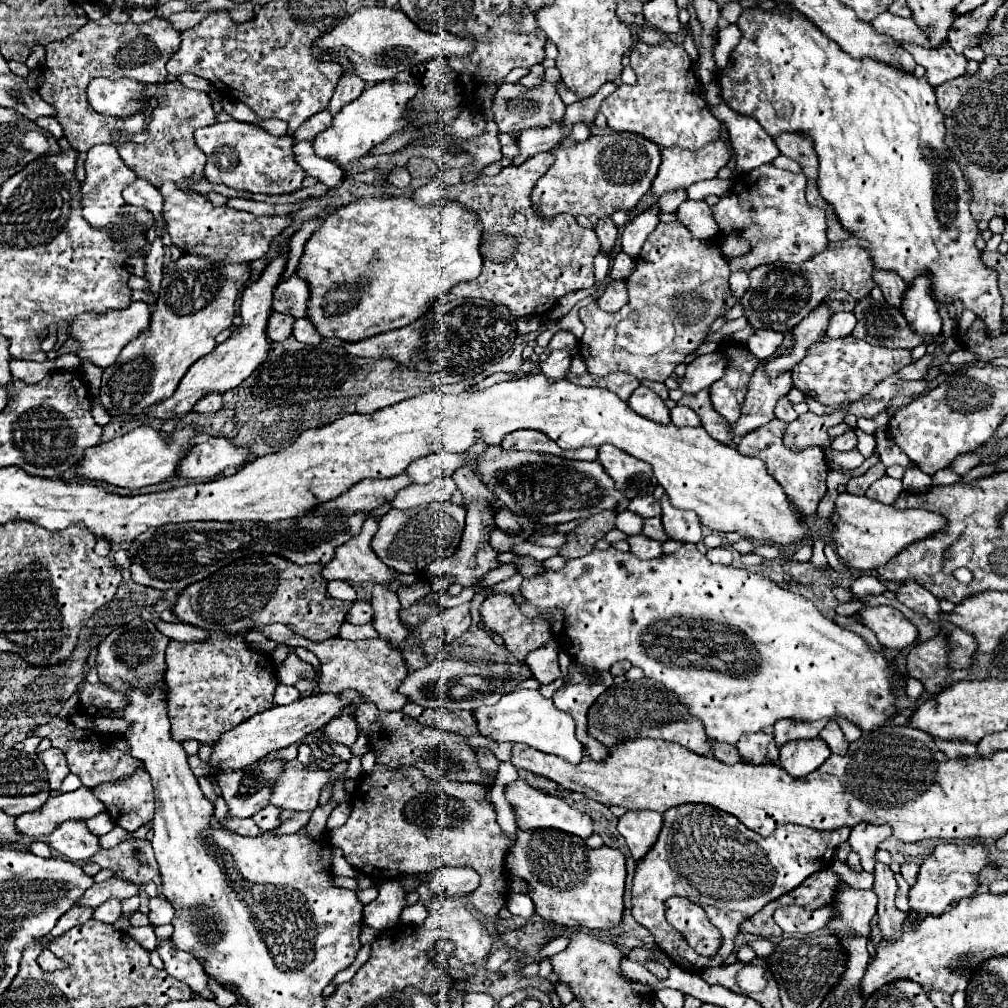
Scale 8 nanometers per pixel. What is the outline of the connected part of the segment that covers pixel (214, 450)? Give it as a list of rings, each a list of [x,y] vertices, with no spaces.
[[[208,437],[190,447],[176,467],[176,477],[210,479],[226,467],[242,467],[248,455],[250,451],[246,451],[246,447],[236,447],[224,437]]]

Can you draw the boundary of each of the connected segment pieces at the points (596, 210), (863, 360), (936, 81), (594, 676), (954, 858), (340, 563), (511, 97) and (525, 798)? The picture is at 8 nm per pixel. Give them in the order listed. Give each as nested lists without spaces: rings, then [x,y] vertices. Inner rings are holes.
[[[636,133],[592,135],[584,143],[562,139],[552,149],[554,165],[538,179],[530,201],[540,217],[556,217],[562,213],[608,217],[614,211],[632,211],[638,199],[650,189],[658,167],[660,149],[652,141]]]
[[[852,335],[840,339],[824,337],[822,341],[812,343],[808,347],[806,357],[792,369],[792,379],[804,397],[814,397],[822,405],[836,405],[840,401],[862,399],[880,381],[884,381],[888,375],[898,373],[908,363],[910,363],[910,353],[902,349],[876,347]]]
[[[900,43],[900,47],[906,49],[918,65],[926,67],[926,77],[932,87],[938,87],[950,79],[966,75],[968,59],[964,55],[954,53],[950,45],[942,45],[938,49],[926,49],[914,43]]]
[[[570,661],[568,681],[552,697],[554,705],[576,721],[576,737],[596,761],[606,759],[608,749],[586,733],[586,713],[598,695],[602,695],[612,685],[612,679],[614,677],[610,671],[594,671],[594,667],[582,667],[580,663]]]
[[[940,843],[920,865],[918,881],[910,889],[910,909],[918,913],[918,917],[940,915],[952,903],[970,897],[978,889],[978,875],[984,867],[990,865],[988,847],[984,845],[958,845],[958,843]]]
[[[368,517],[360,535],[352,537],[348,543],[336,549],[334,559],[324,567],[322,575],[326,579],[342,579],[352,583],[370,581],[374,585],[390,585],[390,589],[396,593],[402,587],[402,583],[398,581],[398,573],[386,567],[370,549],[376,525],[378,523],[372,517]]]
[[[504,83],[498,87],[492,101],[492,111],[494,111],[500,133],[514,133],[514,135],[520,135],[526,129],[550,127],[558,123],[564,117],[564,109],[566,105],[558,97],[554,83],[542,83],[534,89],[528,89],[520,83]]]
[[[516,779],[512,783],[508,783],[504,787],[504,793],[506,793],[506,801],[510,803],[512,807],[512,813],[516,817],[516,825],[518,829],[522,831],[528,831],[528,829],[560,829],[560,831],[566,831],[566,833],[572,833],[572,835],[578,835],[582,839],[590,837],[594,833],[594,827],[592,827],[592,819],[586,815],[586,813],[580,813],[578,809],[570,807],[564,799],[560,797],[552,797],[540,789],[534,789],[530,787],[526,781],[522,779]]]

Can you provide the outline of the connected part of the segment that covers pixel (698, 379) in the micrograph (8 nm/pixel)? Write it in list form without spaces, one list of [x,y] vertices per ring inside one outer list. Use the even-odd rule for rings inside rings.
[[[720,351],[700,355],[696,357],[694,363],[688,365],[686,377],[682,379],[680,387],[684,393],[698,393],[702,389],[708,389],[724,375],[724,369],[726,369],[726,357]]]

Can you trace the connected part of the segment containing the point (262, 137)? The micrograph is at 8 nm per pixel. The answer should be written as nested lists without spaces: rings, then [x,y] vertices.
[[[230,119],[226,123],[202,127],[194,133],[194,137],[196,145],[206,153],[204,179],[210,183],[266,195],[286,195],[302,189],[306,173],[292,157],[294,139],[290,135],[274,137],[258,125]]]

